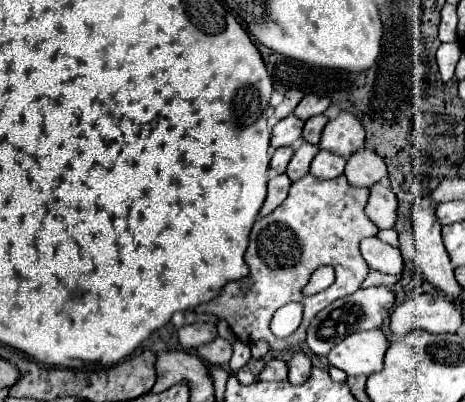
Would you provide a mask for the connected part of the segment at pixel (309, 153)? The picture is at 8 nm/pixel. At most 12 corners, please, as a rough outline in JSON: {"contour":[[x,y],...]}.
{"contour":[[303,142],[285,174],[293,182],[309,174],[319,146]]}

